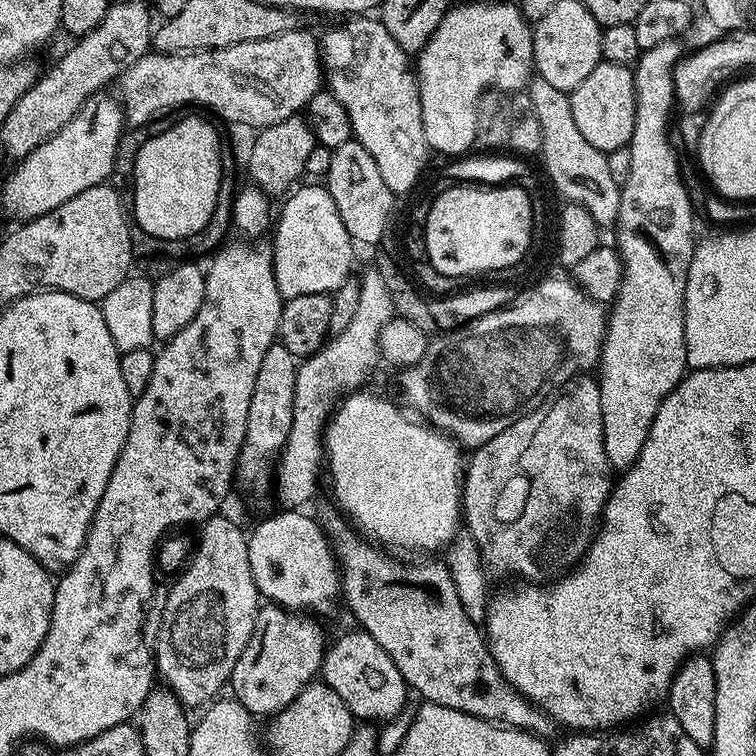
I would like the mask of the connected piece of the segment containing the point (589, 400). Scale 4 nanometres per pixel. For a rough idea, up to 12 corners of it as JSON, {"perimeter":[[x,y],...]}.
{"perimeter":[[581,375],[471,453],[491,571],[579,564],[614,483]]}

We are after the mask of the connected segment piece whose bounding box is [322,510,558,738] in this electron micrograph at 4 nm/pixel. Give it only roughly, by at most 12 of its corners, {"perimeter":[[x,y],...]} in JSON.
{"perimeter":[[339,511],[342,600],[421,701],[555,737],[440,558],[407,568]]}

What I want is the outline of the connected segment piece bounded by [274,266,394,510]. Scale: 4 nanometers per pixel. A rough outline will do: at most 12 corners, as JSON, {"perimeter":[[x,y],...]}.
{"perimeter":[[375,266],[354,319],[296,365],[290,434],[274,465],[279,507],[316,492],[325,427],[367,385],[394,317]]}

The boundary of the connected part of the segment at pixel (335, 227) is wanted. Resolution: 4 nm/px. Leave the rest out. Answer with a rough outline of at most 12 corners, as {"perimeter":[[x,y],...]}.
{"perimeter":[[320,182],[283,201],[270,240],[284,300],[350,279],[352,235]]}

